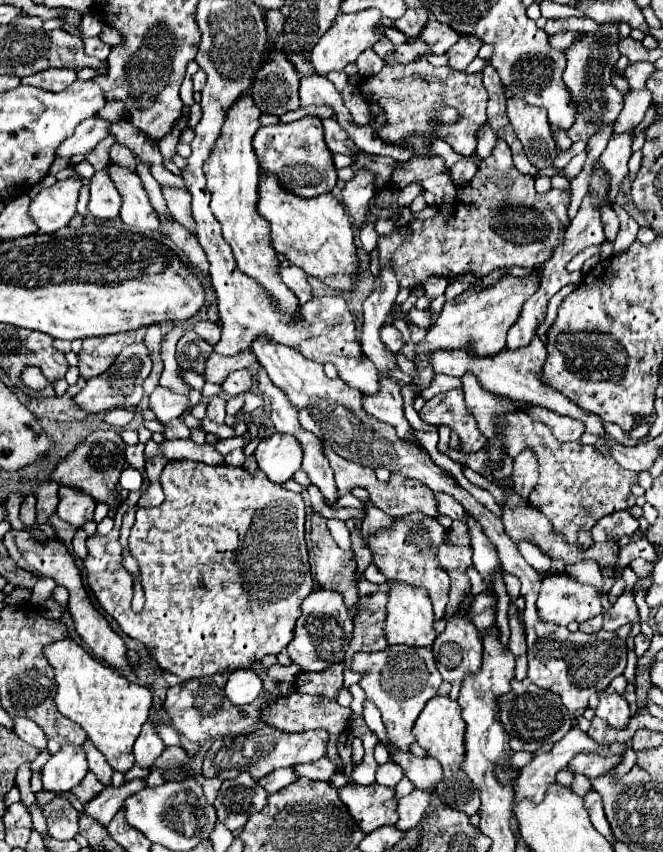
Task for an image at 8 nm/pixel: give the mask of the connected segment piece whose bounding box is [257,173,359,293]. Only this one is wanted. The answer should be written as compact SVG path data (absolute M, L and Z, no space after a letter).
M261 173L259 183L259 215L271 223L271 245L277 253L283 253L287 261L301 267L309 277L319 279L333 291L351 291L357 285L359 257L355 247L353 225L341 205L331 195L319 195L315 199L301 199L279 187L279 181L271 173Z

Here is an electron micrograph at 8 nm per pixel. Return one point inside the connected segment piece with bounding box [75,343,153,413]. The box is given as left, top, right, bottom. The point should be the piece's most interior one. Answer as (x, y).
(121, 386)

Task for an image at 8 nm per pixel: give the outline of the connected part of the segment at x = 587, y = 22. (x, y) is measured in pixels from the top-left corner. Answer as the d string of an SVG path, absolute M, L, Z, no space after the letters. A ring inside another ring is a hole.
M565 17L565 19L551 19L547 21L545 25L545 33L547 35L553 35L557 31L591 31L591 29L597 29L599 23L595 23L593 19L589 17Z

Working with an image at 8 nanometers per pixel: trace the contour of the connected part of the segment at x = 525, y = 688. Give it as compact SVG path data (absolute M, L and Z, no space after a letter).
M529 679L511 681L511 691L499 697L499 717L509 735L511 751L537 751L541 745L557 743L571 729L571 713L557 693L537 687Z

